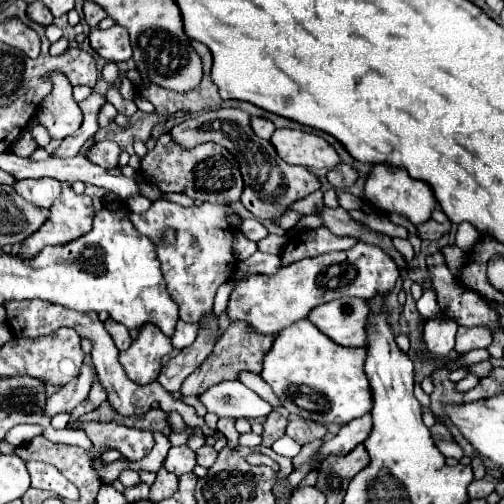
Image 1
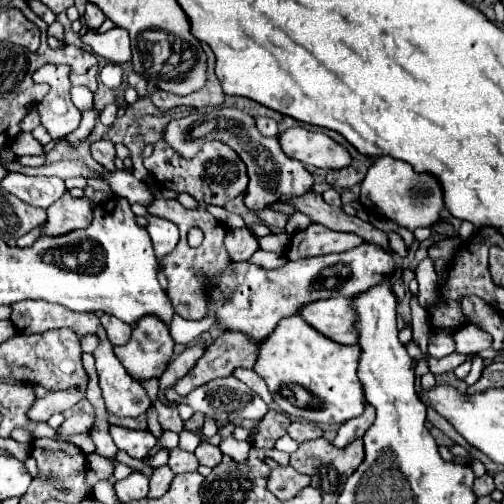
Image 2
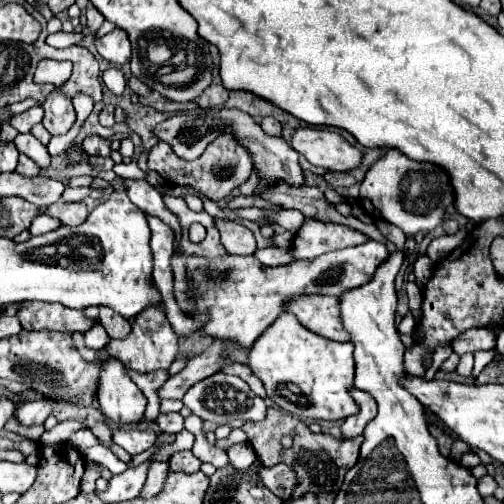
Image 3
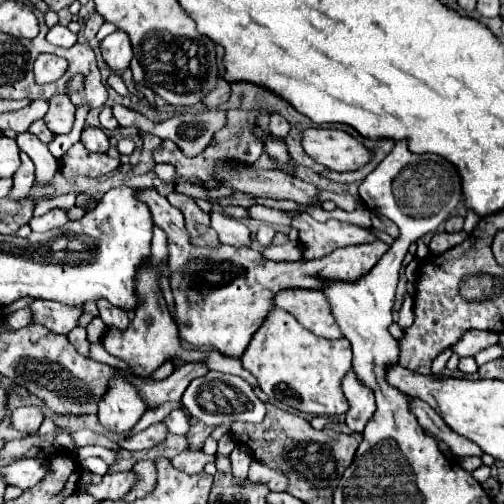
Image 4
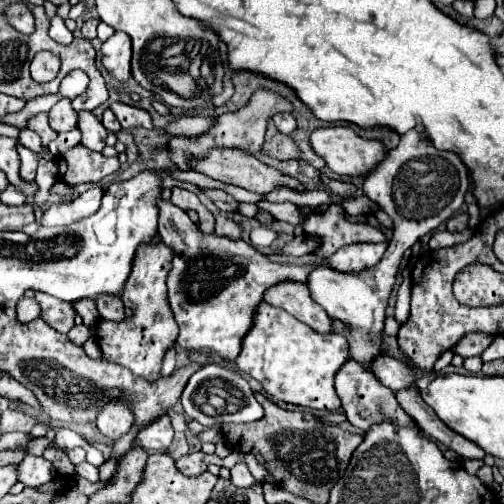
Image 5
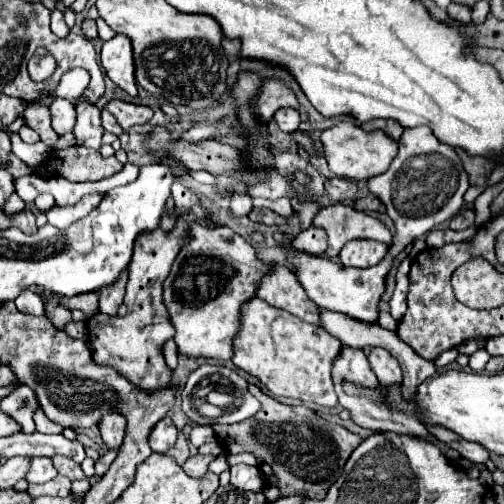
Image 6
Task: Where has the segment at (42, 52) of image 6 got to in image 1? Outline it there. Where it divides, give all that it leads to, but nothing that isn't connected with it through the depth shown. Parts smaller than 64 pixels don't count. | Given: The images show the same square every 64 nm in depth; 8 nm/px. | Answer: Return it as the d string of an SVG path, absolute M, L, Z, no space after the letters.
M48 72L44 76L52 80L52 92L40 102L38 108L38 122L48 130L54 140L64 140L66 136L74 134L82 124L82 110L72 98L72 84L62 72Z

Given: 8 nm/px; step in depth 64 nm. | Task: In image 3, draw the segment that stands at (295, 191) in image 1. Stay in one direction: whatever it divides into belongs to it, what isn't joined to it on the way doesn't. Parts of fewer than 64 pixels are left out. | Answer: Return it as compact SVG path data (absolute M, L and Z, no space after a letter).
M216 108L216 110L206 110L206 112L190 112L190 114L178 114L178 116L172 116L164 122L160 122L156 128L154 128L154 134L168 142L174 152L184 158L184 160L194 160L198 158L204 148L220 134L220 132L234 132L234 136L254 154L254 166L260 170L260 184L258 188L254 190L254 194L258 196L260 188L266 186L266 184L272 184L276 180L286 180L288 184L292 186L300 186L304 184L304 174L302 174L302 168L298 164L298 152L292 150L284 138L274 138L274 136L268 136L254 120L252 116L248 116L246 112L240 112L240 110L228 110L228 108Z

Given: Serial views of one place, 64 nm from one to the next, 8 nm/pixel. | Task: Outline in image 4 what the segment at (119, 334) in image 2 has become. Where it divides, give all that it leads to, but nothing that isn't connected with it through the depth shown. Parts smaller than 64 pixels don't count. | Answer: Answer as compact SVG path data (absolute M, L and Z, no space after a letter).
M98 300L96 302L98 306L98 312L100 312L100 318L106 326L110 328L128 328L130 320L126 316L126 312L120 312L120 308L112 308L112 304L108 304L108 300Z

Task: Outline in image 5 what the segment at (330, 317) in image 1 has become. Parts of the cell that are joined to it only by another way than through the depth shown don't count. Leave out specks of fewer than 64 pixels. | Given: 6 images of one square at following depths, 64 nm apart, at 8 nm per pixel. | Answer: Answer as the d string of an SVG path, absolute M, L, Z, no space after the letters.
M282 280L264 292L264 300L276 308L284 308L300 322L308 324L316 332L330 332L330 318L316 302L312 302L306 284L294 280Z

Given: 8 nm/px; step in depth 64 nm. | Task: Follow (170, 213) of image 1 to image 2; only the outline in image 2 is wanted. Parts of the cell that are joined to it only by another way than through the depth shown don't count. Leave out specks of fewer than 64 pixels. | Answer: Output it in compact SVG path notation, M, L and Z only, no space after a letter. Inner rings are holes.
M164 198L156 200L156 204L152 204L152 208L148 208L148 212L154 216L160 216L160 218L166 218L180 228L180 242L176 244L174 252L164 258L164 274L168 278L168 296L170 296L170 302L174 304L174 310L182 318L188 318L188 320L204 318L206 316L206 298L204 298L204 286L206 284L198 282L194 278L194 274L206 272L208 276L216 276L216 272L222 272L222 268L228 266L230 256L228 256L224 242L222 242L226 228L218 226L218 220L212 214L208 214L204 208L188 210L178 200L164 200ZM192 226L198 226L204 232L204 242L198 248L190 248L186 242L186 234Z

